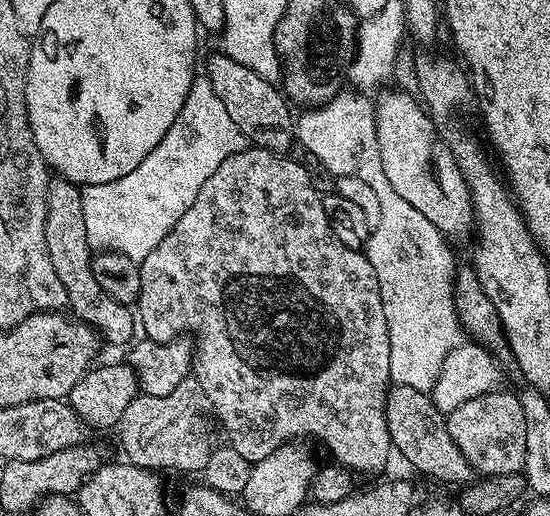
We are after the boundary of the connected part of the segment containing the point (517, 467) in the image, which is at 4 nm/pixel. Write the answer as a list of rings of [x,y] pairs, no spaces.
[[[497,389],[466,405],[458,405],[446,417],[454,445],[470,461],[473,472],[481,476],[515,475],[523,472],[526,461],[526,416],[522,413],[519,394]]]

